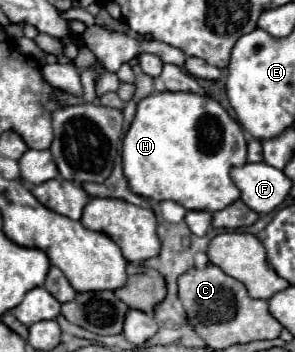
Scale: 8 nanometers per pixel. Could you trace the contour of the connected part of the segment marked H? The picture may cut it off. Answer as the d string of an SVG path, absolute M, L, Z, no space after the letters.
M155 93L137 105L135 119L123 139L123 171L129 187L147 199L175 201L189 211L221 211L235 203L241 193L229 177L233 167L247 163L247 139L237 121L211 97L195 93Z

